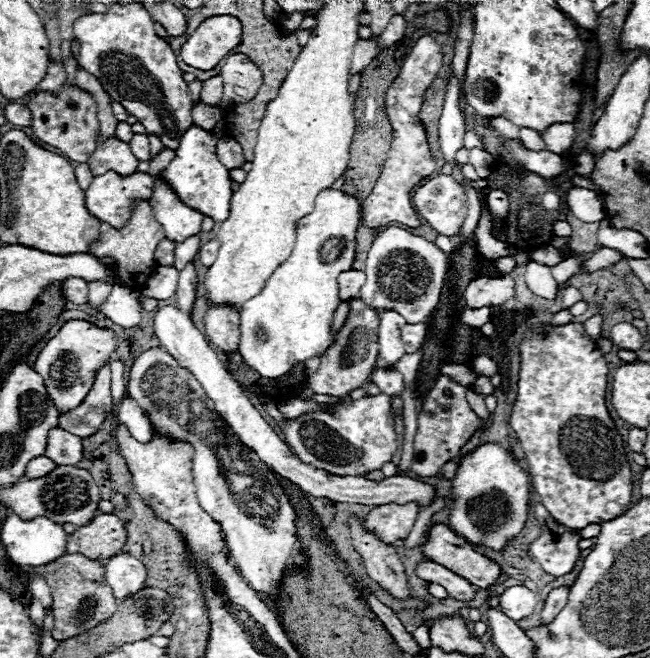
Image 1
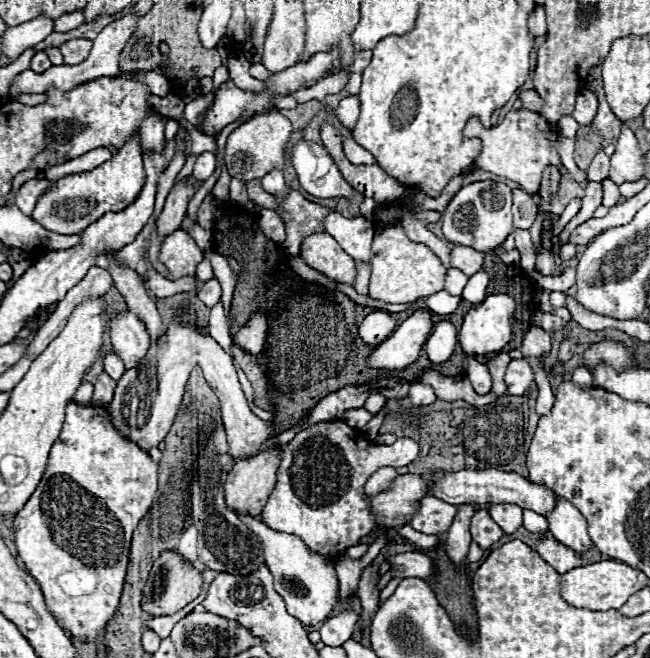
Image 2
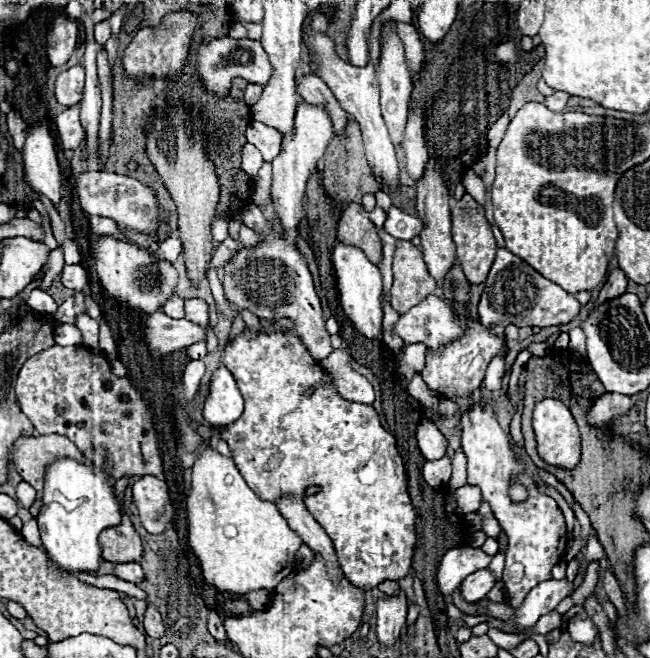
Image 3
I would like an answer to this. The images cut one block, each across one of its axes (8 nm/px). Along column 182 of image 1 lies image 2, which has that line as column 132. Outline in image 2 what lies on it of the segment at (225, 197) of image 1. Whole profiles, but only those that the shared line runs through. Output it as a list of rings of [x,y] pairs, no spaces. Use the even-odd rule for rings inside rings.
[[[134,134],[128,138],[128,142],[118,150],[118,154],[112,156],[112,160],[100,164],[98,168],[90,172],[70,174],[52,184],[52,188],[38,200],[32,218],[46,226],[46,230],[54,230],[56,234],[78,234],[92,222],[96,222],[106,212],[120,212],[126,206],[130,206],[146,180],[144,162],[142,162],[142,148],[140,148],[140,136]]]

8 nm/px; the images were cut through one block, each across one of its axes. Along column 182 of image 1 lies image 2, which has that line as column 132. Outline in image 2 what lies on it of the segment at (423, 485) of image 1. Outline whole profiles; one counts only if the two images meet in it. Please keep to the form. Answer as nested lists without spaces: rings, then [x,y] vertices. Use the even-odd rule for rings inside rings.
[[[130,310],[114,314],[114,318],[110,320],[110,338],[114,352],[122,358],[126,368],[138,366],[150,346],[150,336],[146,334],[144,324]]]

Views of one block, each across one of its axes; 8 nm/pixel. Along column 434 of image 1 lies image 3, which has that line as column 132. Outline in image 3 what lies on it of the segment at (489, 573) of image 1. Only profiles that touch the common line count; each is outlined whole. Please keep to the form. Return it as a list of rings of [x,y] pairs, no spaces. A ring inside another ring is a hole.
[[[122,512],[122,524],[108,528],[100,534],[102,558],[106,562],[140,562],[142,560],[142,540],[134,530],[126,512]]]

